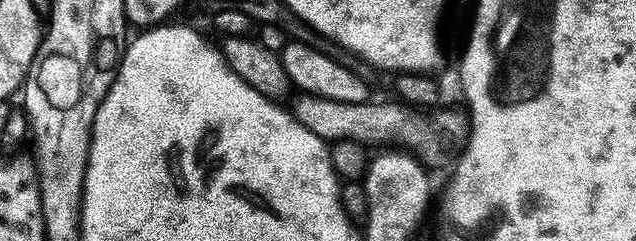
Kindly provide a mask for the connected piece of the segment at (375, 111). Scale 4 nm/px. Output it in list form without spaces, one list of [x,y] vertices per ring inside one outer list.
[[[300,94],[297,97],[296,108],[294,107],[296,120],[302,122],[306,130],[318,134],[318,138],[326,142],[353,140],[369,150],[400,149],[414,156],[429,169],[444,167],[447,169],[463,152],[464,145],[468,142],[470,116],[464,110],[459,112],[456,108],[441,107],[439,110],[427,112],[417,110],[403,102],[355,104],[334,102],[330,98],[307,94]]]

